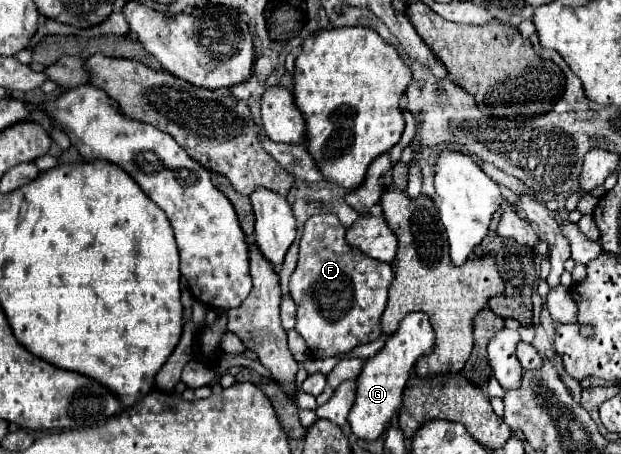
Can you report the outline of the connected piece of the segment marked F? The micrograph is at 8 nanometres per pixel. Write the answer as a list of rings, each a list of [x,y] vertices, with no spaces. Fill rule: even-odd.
[[[315,215],[307,219],[303,237],[299,243],[299,261],[289,279],[289,291],[297,305],[297,325],[295,331],[305,339],[308,352],[315,359],[325,359],[341,353],[349,353],[361,343],[369,343],[381,337],[379,315],[387,303],[387,289],[393,279],[391,265],[377,261],[363,251],[351,247],[345,241],[345,227],[337,215]]]

